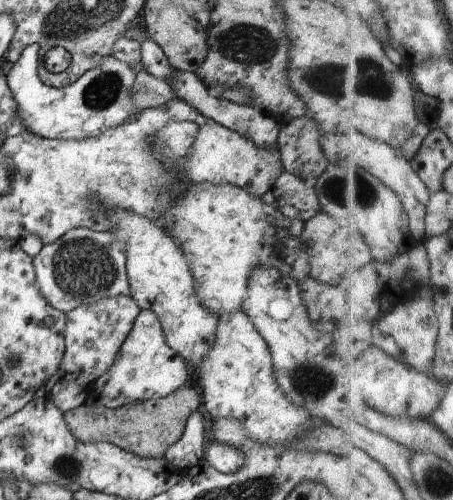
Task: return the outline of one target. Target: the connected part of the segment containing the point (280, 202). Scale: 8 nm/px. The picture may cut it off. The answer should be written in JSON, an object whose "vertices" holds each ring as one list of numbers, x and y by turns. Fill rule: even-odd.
{"vertices":[[285,171,260,196,267,205,278,209,290,220,306,222,322,209,315,188,309,187,299,176]]}

